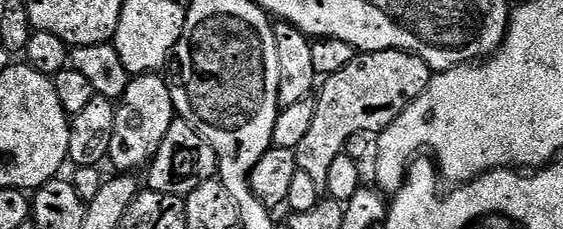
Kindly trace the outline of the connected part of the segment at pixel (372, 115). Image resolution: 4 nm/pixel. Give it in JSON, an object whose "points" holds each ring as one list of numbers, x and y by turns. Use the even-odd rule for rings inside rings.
{"points":[[404,49,357,54,344,71,323,80,324,88,322,83,320,95,318,91,315,96,316,112,314,121,310,121,310,133,306,133,299,147,295,148,297,168,310,173,316,183,327,184,334,157,342,154,347,148,344,146,359,131,383,131,427,89,434,74,433,68,428,68,422,56,400,50]]}

